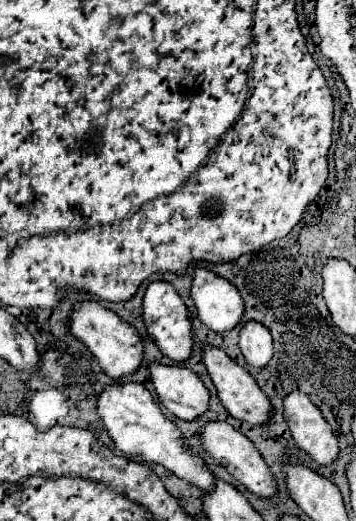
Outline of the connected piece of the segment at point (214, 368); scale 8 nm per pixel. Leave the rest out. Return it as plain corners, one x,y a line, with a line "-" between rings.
205,344
203,348
203,366
207,368
207,374
211,378
211,382
215,384
217,388
217,396
221,400
221,404
227,408
227,412
237,418
237,420
245,420
245,422
251,422
251,424
265,424
269,414
271,414
271,404
267,400
267,396
261,392
261,388
257,386
257,382
253,380
253,376
237,366
225,350
213,346
213,344

